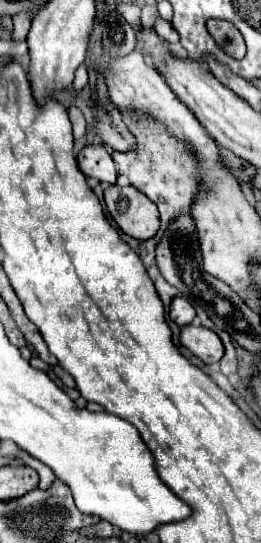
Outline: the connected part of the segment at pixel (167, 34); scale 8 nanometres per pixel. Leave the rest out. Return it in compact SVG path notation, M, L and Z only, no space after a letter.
M156 18L154 30L156 30L164 40L168 40L170 44L178 44L178 32L172 28L170 22L166 22L166 20L162 20L162 18Z

